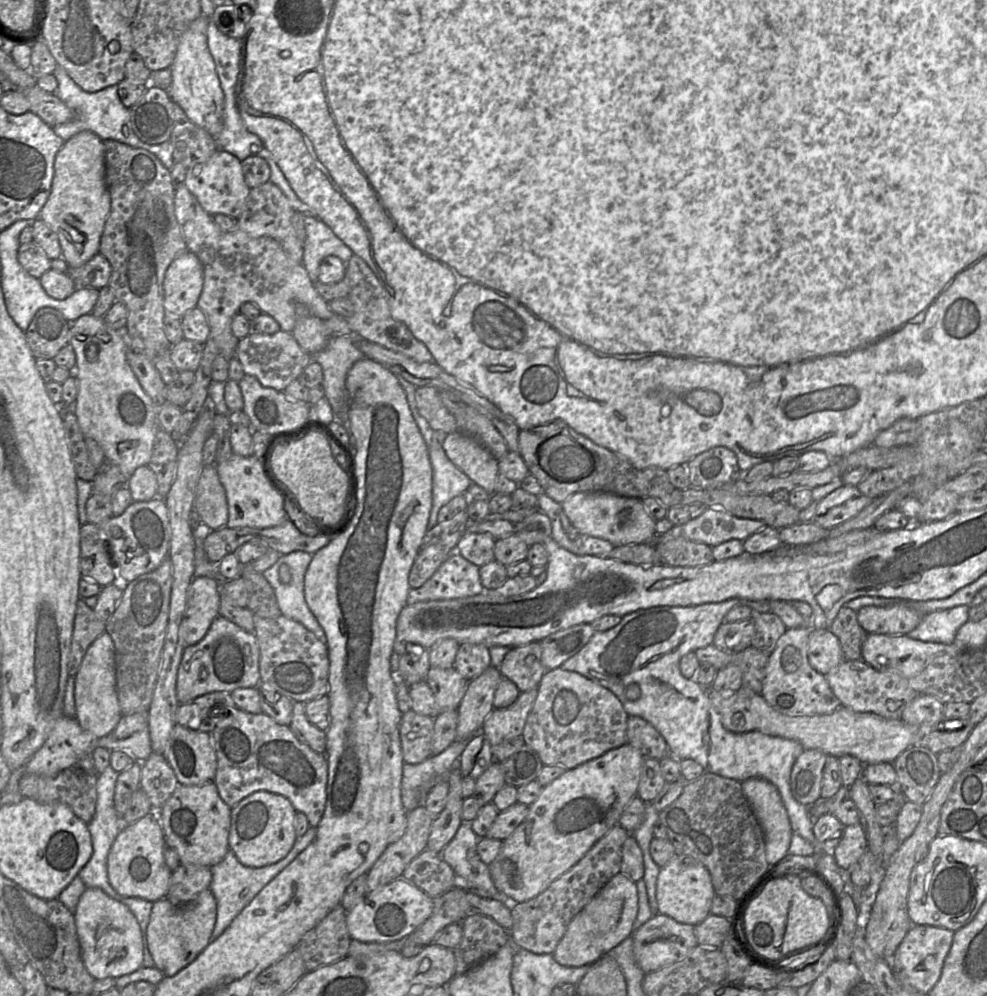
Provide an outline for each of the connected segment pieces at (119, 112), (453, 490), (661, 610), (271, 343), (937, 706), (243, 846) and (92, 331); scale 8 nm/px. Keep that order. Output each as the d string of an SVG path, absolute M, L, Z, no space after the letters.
M57 62L53 75L58 82L58 87L53 93L75 114L73 120L52 127L54 133L62 140L67 141L77 133L88 130L98 135L101 140L112 139L133 148L147 150L154 154L167 169L170 170L172 168L175 163L173 160L172 144L169 140L160 144L147 144L135 135L131 127L129 108L121 103L117 92L117 85L106 87L94 93L86 92L68 76L66 71Z
M400 374L396 375L400 381L401 386L403 387L407 401L412 412L413 418L420 430L420 433L427 445L428 454L430 463L432 466L432 508L430 512L430 517L428 520L428 529L432 528L438 523L438 513L443 505L448 503L452 498L464 494L467 492L468 488L473 483L472 480L458 467L456 467L451 460L448 458L445 450L443 448L444 440L446 439L448 433L433 429L428 421L419 413L418 407L416 404L415 393L417 390L417 386L412 384L411 382L404 379Z
M732 598L696 606L657 606L636 610L623 616L613 628L595 632L588 643L566 660L561 668L579 673L607 688L620 700L628 716L639 716L651 723L665 739L670 750L669 756L678 760L693 759L704 768L705 773L717 774L739 782L757 777L774 784L781 795L793 833L811 843L816 853L820 851L820 845L813 832L814 818L810 813L810 807L799 803L793 797L790 787L791 771L797 758L805 751L803 746L797 741L766 735L759 731L733 733L726 730L706 688L695 678L685 678L680 672L681 658L689 652L711 645L728 611L735 606L745 605L745 602L745 599Z
M282 330L274 334L247 335L239 340L235 356L241 362L245 374L255 376L263 386L277 391L284 391L312 361L312 355L299 346L292 333Z
M917 695L903 710L901 721L920 728L920 731L932 731L945 721L945 704L931 695Z
M256 791L231 808L228 836L230 850L238 861L248 867L259 868L283 859L293 847L297 835L297 811L284 796L269 791Z
M89 313L71 323L69 344L76 356L74 375L77 379L78 392L73 411L78 425L85 438L92 438L99 444L106 459L117 464L123 474L131 477L139 466L148 465L160 426L157 421L158 407L144 391L127 361L125 331L112 329L105 323L103 317Z

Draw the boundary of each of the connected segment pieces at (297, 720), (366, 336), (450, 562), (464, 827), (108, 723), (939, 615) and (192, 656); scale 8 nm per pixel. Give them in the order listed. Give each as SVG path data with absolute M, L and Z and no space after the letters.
M294 702L290 728L295 736L314 751L326 755L326 731L312 724L305 713L306 702Z
M352 255L349 261L346 262L346 273L343 280L349 285L348 298L354 306L353 315L344 317L353 334L359 339L379 344L417 362L434 362L434 358L428 348L414 337L410 329L403 322L393 318L386 300L384 288L362 258Z
M453 551L421 587L410 587L407 603L465 598L482 592L479 567Z
M462 821L456 834L441 852L442 859L448 863L457 876L457 887L468 889L470 892L483 897L501 900L509 909L512 909L518 902L509 900L495 887L489 867L479 857L477 845L478 835L472 829L471 822Z
M106 632L89 646L75 676L75 707L80 726L96 737L110 735L122 717L116 688L115 647Z
M960 605L924 615L918 626L907 635L913 639L923 642L951 644L955 640L955 636L959 628L969 620L969 609L969 605Z
M220 615L217 616L204 638L183 651L176 682L178 702L187 704L210 692L257 688L260 684L259 656L259 646L254 633L243 630Z

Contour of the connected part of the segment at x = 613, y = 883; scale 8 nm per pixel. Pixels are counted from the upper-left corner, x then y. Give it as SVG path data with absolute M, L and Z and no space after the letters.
M619 872L571 920L565 934L553 952L555 961L568 967L592 965L625 938L632 935L632 926L637 912L638 893L636 882Z

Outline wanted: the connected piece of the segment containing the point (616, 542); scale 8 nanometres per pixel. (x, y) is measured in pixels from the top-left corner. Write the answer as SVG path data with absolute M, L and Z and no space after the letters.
M603 491L577 492L561 503L571 524L581 535L601 538L614 547L653 542L656 520L648 513L639 498L625 497Z

